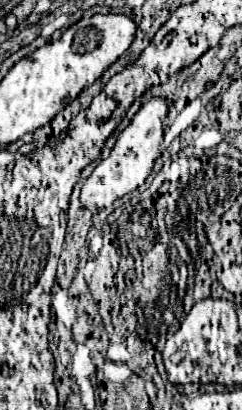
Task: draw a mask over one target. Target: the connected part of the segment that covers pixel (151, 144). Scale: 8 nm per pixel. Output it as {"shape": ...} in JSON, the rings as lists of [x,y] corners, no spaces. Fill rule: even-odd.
{"shape":[[[152,97],[146,101],[138,113],[132,117],[130,125],[116,137],[114,147],[110,149],[110,155],[94,167],[92,175],[84,181],[80,191],[80,205],[92,213],[98,213],[106,207],[110,207],[116,199],[124,197],[126,193],[132,193],[136,187],[140,187],[146,177],[152,171],[154,161],[160,157],[160,145],[164,135],[164,117],[170,111],[172,101],[166,97]]]}

